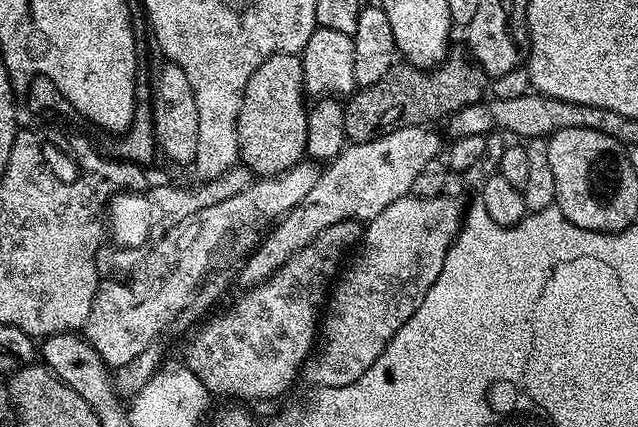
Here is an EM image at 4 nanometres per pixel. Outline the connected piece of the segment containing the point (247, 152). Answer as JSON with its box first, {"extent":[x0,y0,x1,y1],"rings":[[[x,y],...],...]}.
{"extent":[238,55,309,177],"rings":[[[272,55],[250,77],[244,90],[244,100],[238,113],[238,145],[240,146],[239,162],[247,167],[256,177],[273,177],[289,171],[306,155],[306,133],[308,132],[309,108],[304,107],[306,92],[304,74],[300,64],[300,55]]]}

